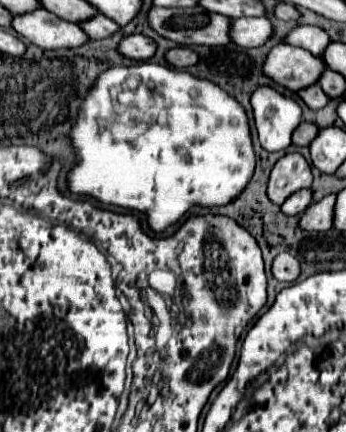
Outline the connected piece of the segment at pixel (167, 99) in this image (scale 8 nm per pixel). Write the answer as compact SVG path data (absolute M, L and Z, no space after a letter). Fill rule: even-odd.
M149 61L128 67L113 66L96 80L92 98L84 104L82 116L72 130L72 142L78 154L78 164L68 176L70 192L90 194L102 204L138 210L146 214L150 228L156 232L178 222L194 204L214 206L234 200L252 178L256 164L248 118L234 98L208 80L198 80L188 72ZM122 72L126 72L124 82L128 96L132 98L132 104L124 110L120 110Z

